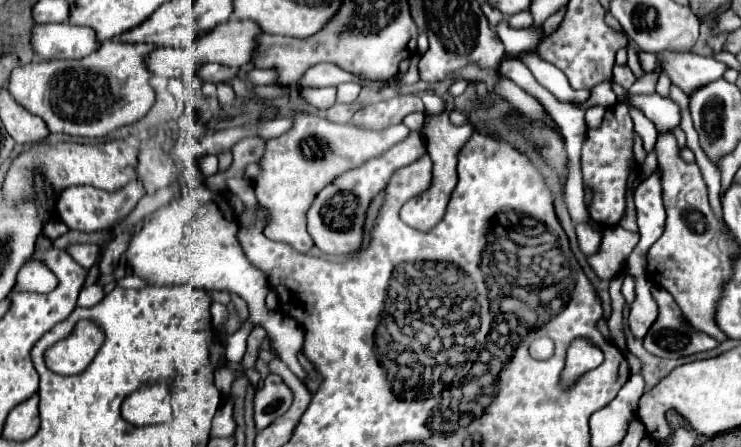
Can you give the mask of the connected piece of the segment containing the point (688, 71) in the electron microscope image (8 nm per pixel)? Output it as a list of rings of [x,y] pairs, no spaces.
[[[691,52],[685,54],[661,54],[659,56],[663,60],[663,64],[667,64],[667,76],[671,78],[671,82],[675,86],[679,86],[687,96],[695,94],[699,88],[707,86],[713,80],[719,80],[725,72],[725,64],[713,60],[713,58],[705,58],[705,56],[697,56]]]

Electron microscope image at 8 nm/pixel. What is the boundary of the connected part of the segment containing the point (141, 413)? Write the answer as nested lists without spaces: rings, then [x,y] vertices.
[[[149,382],[121,404],[121,416],[135,424],[159,424],[171,420],[171,384]]]

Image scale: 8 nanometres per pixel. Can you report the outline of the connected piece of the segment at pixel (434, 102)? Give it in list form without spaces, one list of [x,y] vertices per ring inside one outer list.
[[[425,94],[423,104],[425,104],[429,114],[439,114],[443,110],[443,100],[437,94]]]

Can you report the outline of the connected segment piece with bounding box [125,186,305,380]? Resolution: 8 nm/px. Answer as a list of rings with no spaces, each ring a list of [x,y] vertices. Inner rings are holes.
[[[197,186],[149,216],[143,230],[131,238],[125,260],[129,268],[151,286],[189,284],[201,290],[225,290],[241,296],[249,306],[250,318],[236,333],[227,336],[225,359],[240,363],[246,352],[247,338],[252,327],[263,326],[277,358],[281,358],[303,380],[305,372],[297,362],[297,352],[303,346],[303,330],[297,322],[289,322],[281,314],[267,310],[265,294],[269,290],[269,284],[265,276],[245,260],[235,234],[237,218],[229,208],[227,198],[213,194],[205,186]],[[189,194],[193,194],[193,198]]]

